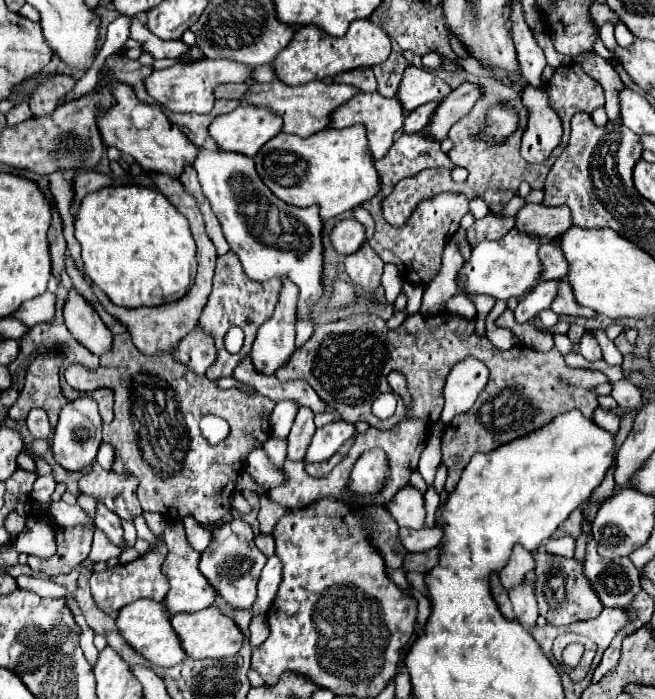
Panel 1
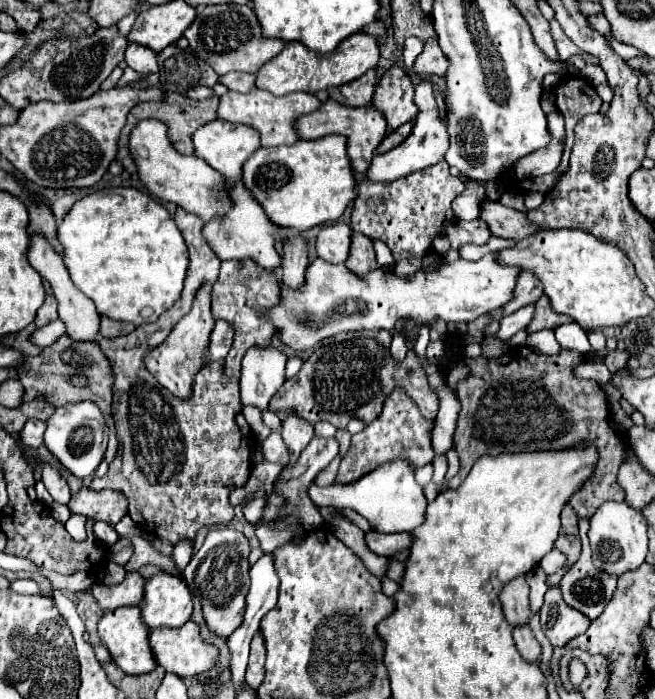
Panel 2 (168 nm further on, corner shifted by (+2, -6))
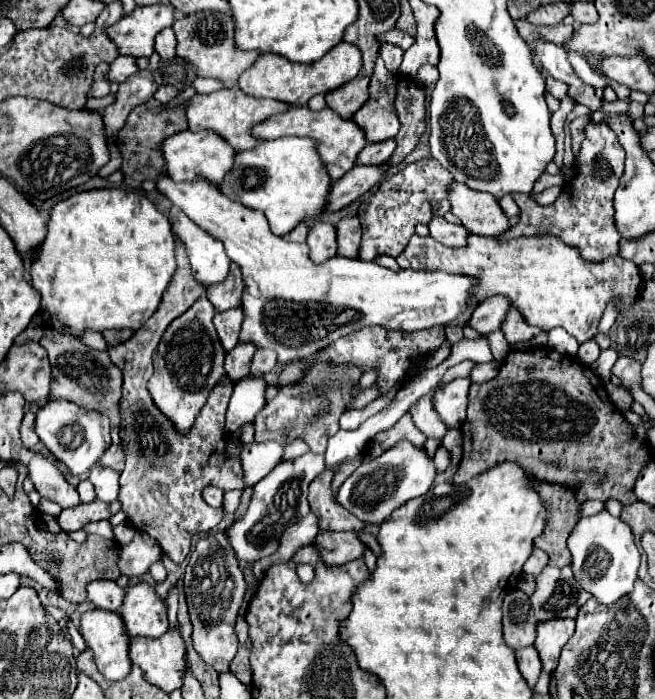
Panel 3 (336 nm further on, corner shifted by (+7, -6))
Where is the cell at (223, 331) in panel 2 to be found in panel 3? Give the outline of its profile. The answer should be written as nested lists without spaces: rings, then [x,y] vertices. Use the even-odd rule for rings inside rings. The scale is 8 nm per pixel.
[[[235,307],[235,309],[225,311],[225,313],[215,313],[213,323],[215,323],[217,335],[219,335],[225,351],[231,351],[237,345],[237,337],[239,337],[241,323],[243,323],[241,307]]]

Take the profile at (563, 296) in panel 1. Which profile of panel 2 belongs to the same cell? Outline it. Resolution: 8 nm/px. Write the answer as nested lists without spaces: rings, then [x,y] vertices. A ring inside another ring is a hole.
[[[542,295],[536,301],[536,315],[534,315],[534,319],[530,321],[530,325],[526,329],[528,329],[528,333],[534,333],[534,331],[540,331],[540,329],[556,329],[558,325],[570,323],[570,321],[572,319],[568,315],[554,313],[552,307],[550,307],[550,299],[546,299],[546,295]]]

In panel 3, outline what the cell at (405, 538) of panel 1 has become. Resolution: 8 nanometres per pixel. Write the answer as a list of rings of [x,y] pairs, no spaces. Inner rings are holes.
[[[319,531],[311,543],[327,567],[341,567],[363,555],[365,545],[353,531]]]

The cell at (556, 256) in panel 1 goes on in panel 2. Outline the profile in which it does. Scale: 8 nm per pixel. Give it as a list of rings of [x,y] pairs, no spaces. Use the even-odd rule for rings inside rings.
[[[522,271],[516,283],[516,291],[514,291],[514,299],[510,303],[504,305],[504,313],[510,315],[516,309],[524,307],[526,303],[534,303],[542,297],[542,283],[538,283],[538,277],[532,271]]]

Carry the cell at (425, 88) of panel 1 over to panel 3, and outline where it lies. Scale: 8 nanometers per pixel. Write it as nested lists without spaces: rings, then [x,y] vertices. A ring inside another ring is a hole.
[[[377,57],[369,83],[369,99],[353,115],[353,121],[365,131],[369,143],[381,143],[397,135],[399,121],[393,111],[393,99],[395,99],[395,75],[389,73],[383,65],[383,59]]]

